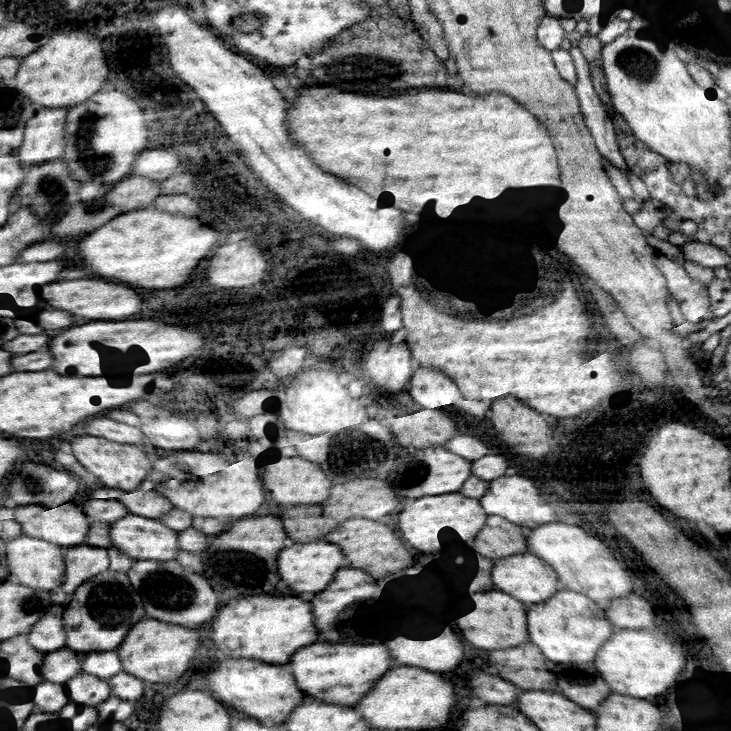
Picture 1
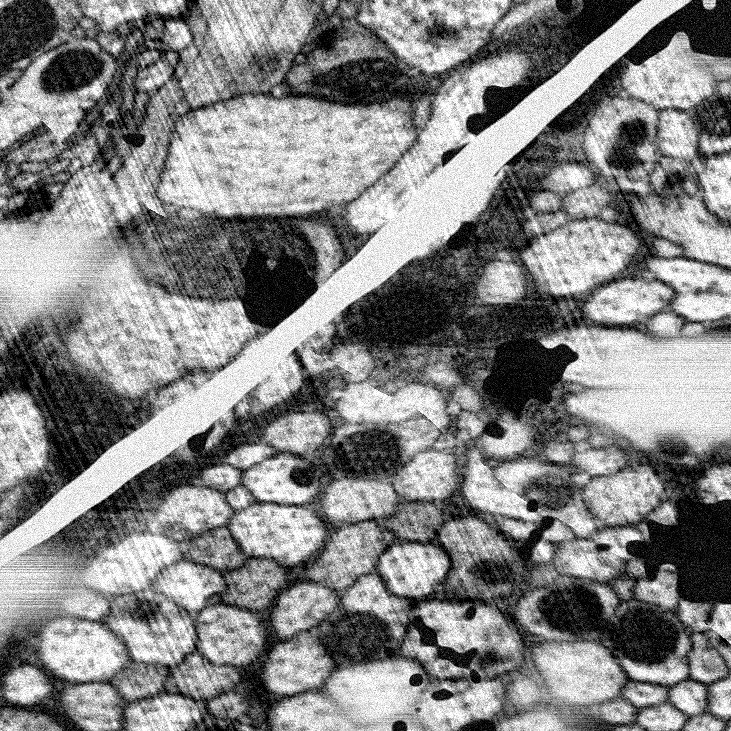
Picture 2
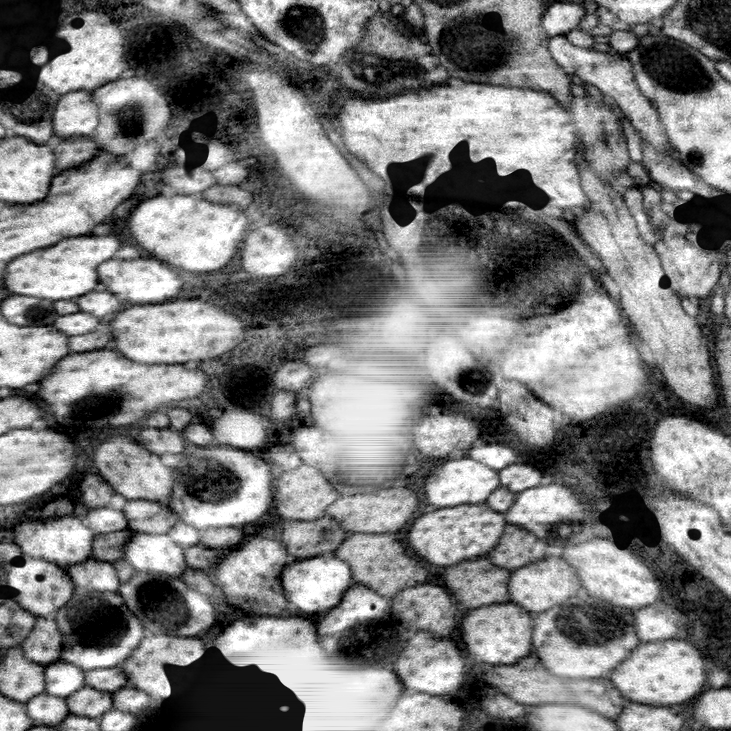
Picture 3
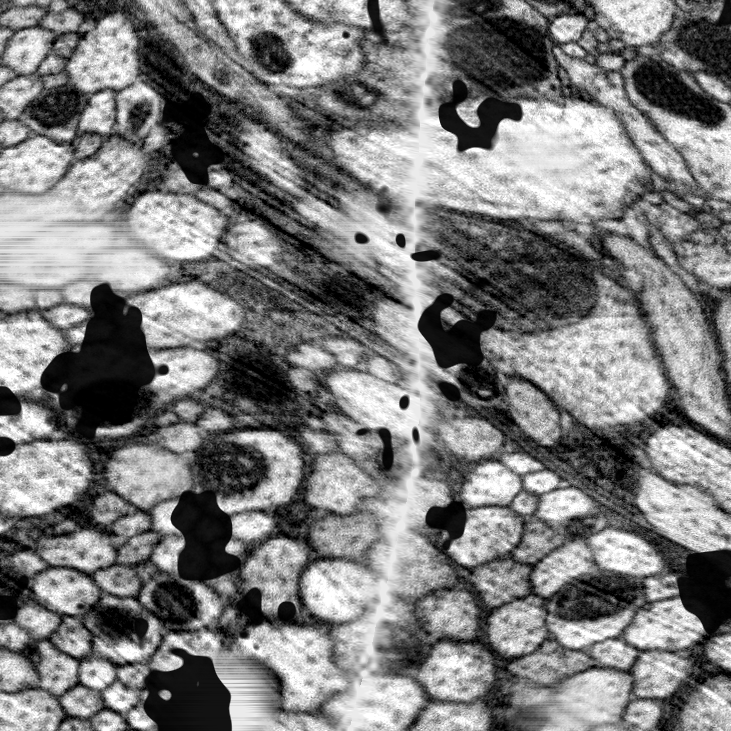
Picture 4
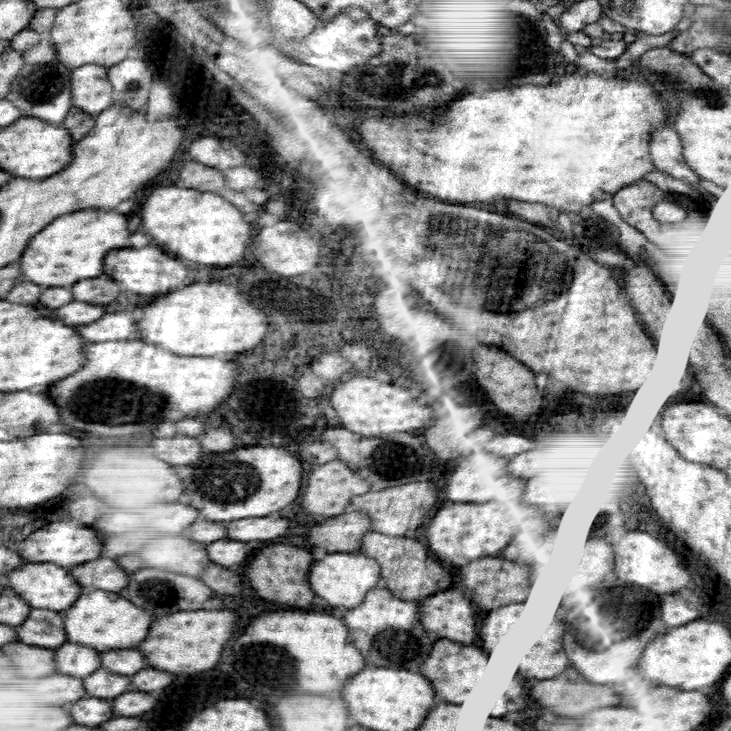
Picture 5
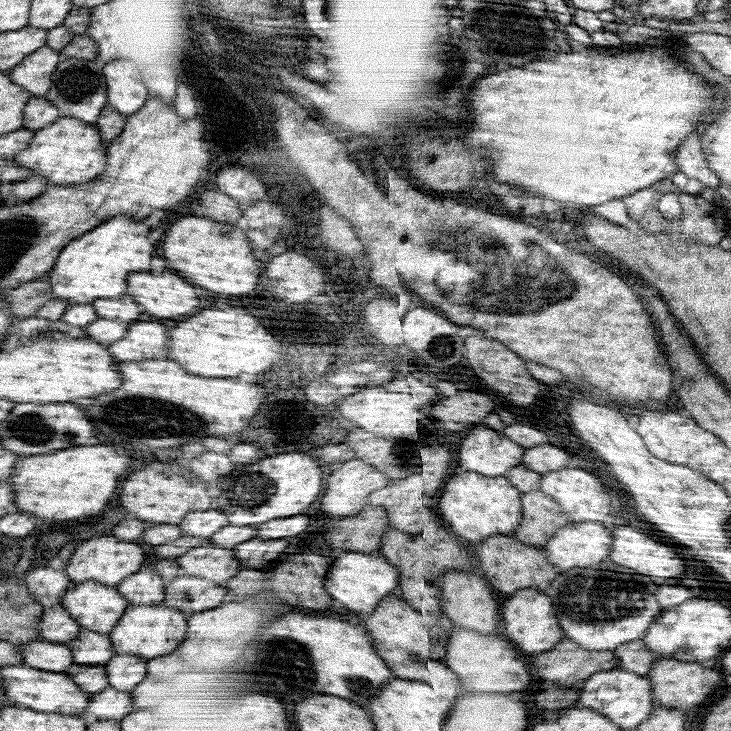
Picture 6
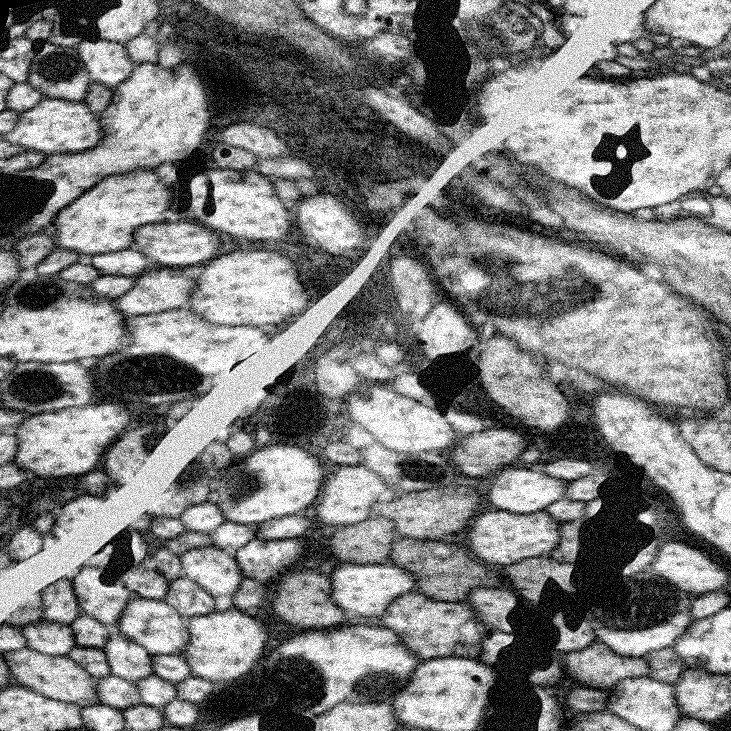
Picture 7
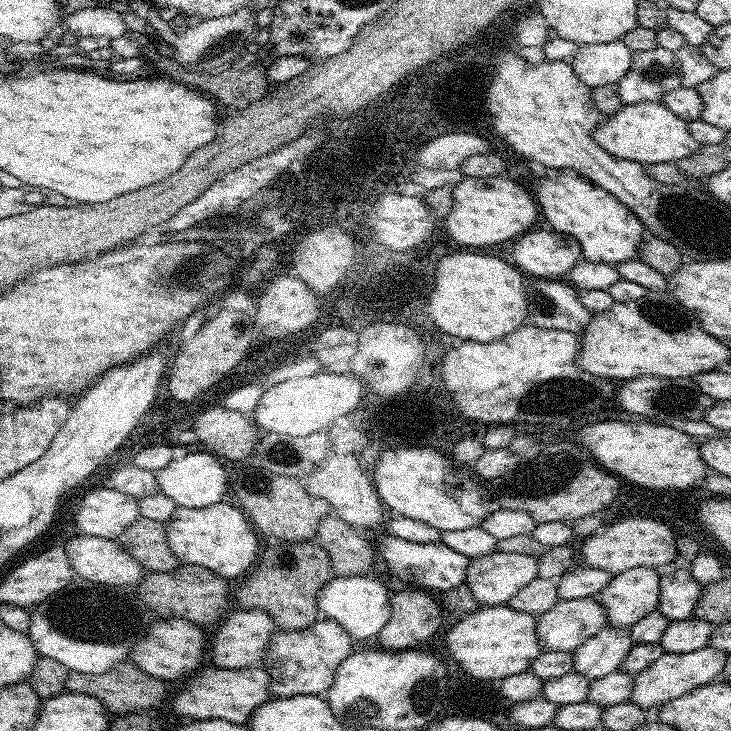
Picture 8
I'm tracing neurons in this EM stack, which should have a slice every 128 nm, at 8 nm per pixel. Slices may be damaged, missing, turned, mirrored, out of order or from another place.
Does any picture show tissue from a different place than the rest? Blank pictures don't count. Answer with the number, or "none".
none

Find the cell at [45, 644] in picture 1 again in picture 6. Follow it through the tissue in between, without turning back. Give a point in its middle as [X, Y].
[93, 648]

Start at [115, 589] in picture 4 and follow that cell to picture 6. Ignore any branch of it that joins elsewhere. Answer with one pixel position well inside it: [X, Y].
[143, 588]

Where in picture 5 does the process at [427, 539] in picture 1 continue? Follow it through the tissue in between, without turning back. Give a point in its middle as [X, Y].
[459, 535]

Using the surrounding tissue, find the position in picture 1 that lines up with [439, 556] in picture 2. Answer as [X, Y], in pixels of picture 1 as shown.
[295, 556]

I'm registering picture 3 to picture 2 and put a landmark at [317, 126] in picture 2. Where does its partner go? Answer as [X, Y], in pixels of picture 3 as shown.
[413, 113]

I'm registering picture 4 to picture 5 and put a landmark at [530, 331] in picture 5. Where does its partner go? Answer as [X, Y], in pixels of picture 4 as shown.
[554, 353]

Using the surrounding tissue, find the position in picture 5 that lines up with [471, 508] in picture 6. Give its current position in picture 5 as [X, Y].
[469, 536]

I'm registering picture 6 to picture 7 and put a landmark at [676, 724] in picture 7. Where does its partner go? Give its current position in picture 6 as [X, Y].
[664, 711]

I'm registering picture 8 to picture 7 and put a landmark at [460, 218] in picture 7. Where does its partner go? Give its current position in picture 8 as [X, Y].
[272, 210]

